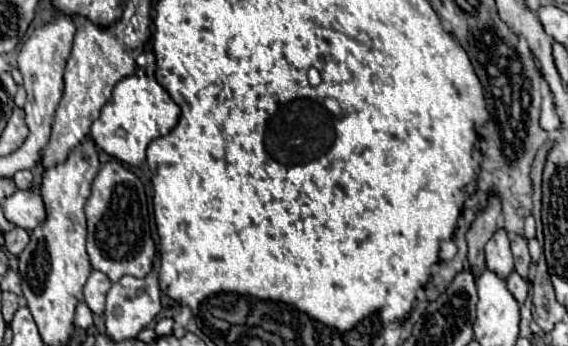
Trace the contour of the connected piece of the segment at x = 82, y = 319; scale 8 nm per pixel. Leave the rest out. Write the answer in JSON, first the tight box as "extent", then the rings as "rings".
{"extent":[75,302,93,328],"rings":[[[81,302],[79,306],[77,306],[77,314],[75,314],[75,324],[79,326],[79,328],[89,328],[91,324],[93,324],[93,312],[89,310],[89,306],[85,304],[85,302]]]}

